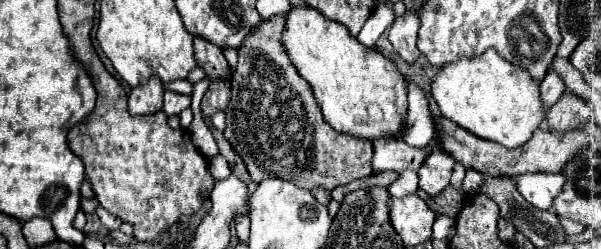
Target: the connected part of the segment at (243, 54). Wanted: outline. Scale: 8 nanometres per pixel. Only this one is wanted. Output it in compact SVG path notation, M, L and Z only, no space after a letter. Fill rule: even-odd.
M274 16L270 20L260 22L260 26L254 28L244 38L238 50L238 68L230 76L230 102L224 108L226 114L224 138L232 144L234 152L242 156L252 182L260 182L268 176L276 176L282 180L292 180L296 186L304 190L324 188L332 192L337 186L370 176L372 174L370 142L348 134L340 134L330 124L324 122L320 106L314 100L312 88L304 78L300 78L300 74L296 72L296 68L292 66L288 54L280 44L282 30L284 30L284 18Z

